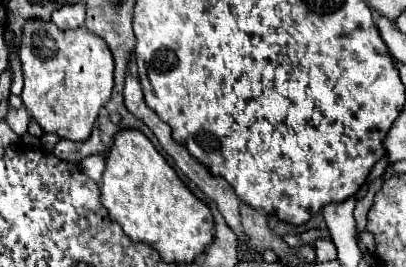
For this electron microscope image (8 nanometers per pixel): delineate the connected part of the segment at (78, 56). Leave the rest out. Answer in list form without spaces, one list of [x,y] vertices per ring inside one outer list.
[[[28,22],[18,54],[22,62],[22,76],[24,76],[22,102],[30,112],[30,116],[48,134],[56,134],[72,142],[84,142],[94,128],[100,108],[110,100],[114,88],[114,76],[112,76],[114,60],[106,42],[94,36],[92,32],[88,32],[86,28],[62,32],[52,22]]]

